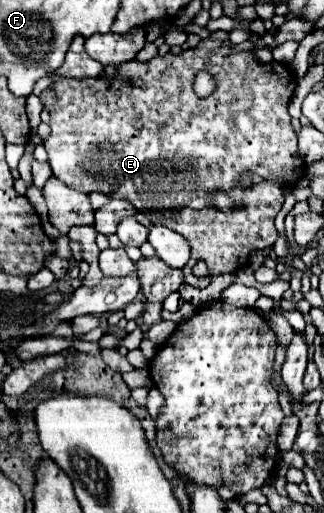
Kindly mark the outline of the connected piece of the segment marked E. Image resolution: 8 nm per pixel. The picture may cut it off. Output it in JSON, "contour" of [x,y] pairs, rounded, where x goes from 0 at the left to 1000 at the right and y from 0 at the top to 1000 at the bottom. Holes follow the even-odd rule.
{"contour":[[[639,74],[639,78],[620,78],[602,94],[565,97],[552,109],[534,109],[534,105],[522,101],[522,105],[509,105],[509,109],[478,109],[472,117],[460,117],[460,121],[448,121],[448,125],[441,125],[441,121],[423,121],[423,117],[404,117],[404,121],[392,121],[392,125],[373,125],[373,129],[367,129],[367,148],[361,148],[349,160],[336,160],[336,156],[324,156],[324,152],[269,152],[269,156],[188,152],[188,156],[176,156],[170,164],[157,164],[157,168],[127,183],[127,187],[133,187],[133,203],[139,203],[139,207],[151,211],[151,218],[157,218],[157,234],[151,234],[157,261],[139,269],[133,285],[139,285],[145,300],[151,300],[151,324],[157,324],[157,331],[164,331],[164,343],[182,347],[188,355],[201,355],[207,363],[219,363],[219,366],[231,366],[231,370],[262,370],[269,378],[281,378],[281,374],[330,374],[330,378],[343,378],[343,382],[355,382],[355,386],[398,386],[423,409],[435,409],[435,413],[454,413],[454,409],[460,409],[460,413],[454,413],[454,425],[460,425],[472,437],[497,437],[497,441],[509,441],[509,444],[528,444],[528,448],[552,452],[552,456],[583,472],[583,480],[590,480],[590,503],[583,503],[583,511],[565,519],[571,554],[590,554],[590,558],[608,558],[608,561],[633,561],[633,558],[651,554],[651,542],[657,542],[657,538],[688,534],[688,530],[719,530],[719,526],[756,519],[762,507],[769,507],[769,495],[775,495],[781,487],[836,483],[836,480],[849,476],[855,448],[849,448],[843,429],[849,429],[855,413],[861,413],[867,402],[873,402],[873,370],[867,370],[861,359],[824,355],[824,343],[861,339],[861,343],[873,347],[867,355],[898,363],[917,347],[929,347],[935,324],[941,324],[941,316],[929,312],[929,304],[923,304],[923,296],[917,296],[917,265],[910,265],[910,257],[904,257],[898,230],[892,230],[892,222],[886,222],[886,203],[892,203],[898,187],[904,187],[904,175],[910,175],[910,156],[898,156],[898,144],[892,144],[886,133],[855,133],[849,125],[799,125],[769,101],[713,105],[701,90],[688,90],[688,86],[676,86],[676,82],[651,78],[651,74]],[[614,136],[639,136],[639,140],[670,156],[670,172],[664,172],[664,179],[657,179],[645,191],[614,191],[614,187],[602,183],[602,175],[596,175],[602,144],[608,144]],[[750,168],[762,172],[762,187],[744,183]],[[417,234],[435,234],[441,246],[435,246],[435,250],[417,250],[417,246],[410,246]],[[269,320],[287,324],[287,327],[306,324],[312,335],[306,335],[306,339],[287,339],[287,335],[269,327]],[[762,339],[812,343],[812,355],[781,359],[781,363],[744,363],[731,351],[738,351],[744,343],[762,343]],[[645,363],[670,363],[670,366],[707,370],[707,378],[719,378],[719,386],[756,394],[750,409],[719,413],[719,417],[688,417],[682,409],[645,405],[645,402],[627,394],[627,374],[645,370]],[[429,382],[485,382],[485,394],[429,394]],[[614,503],[633,507],[633,515],[639,515],[639,522],[645,522],[645,538],[608,542],[608,538],[596,534],[596,519],[608,515]]]}

